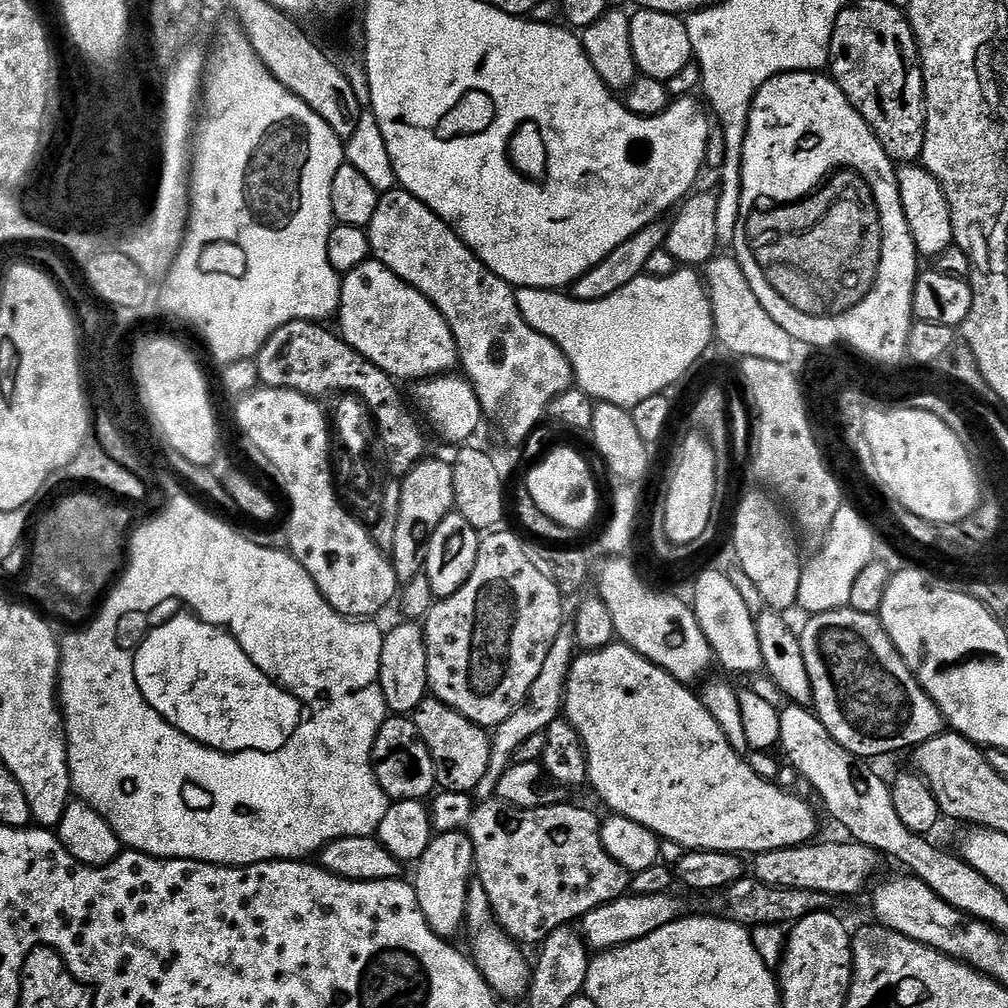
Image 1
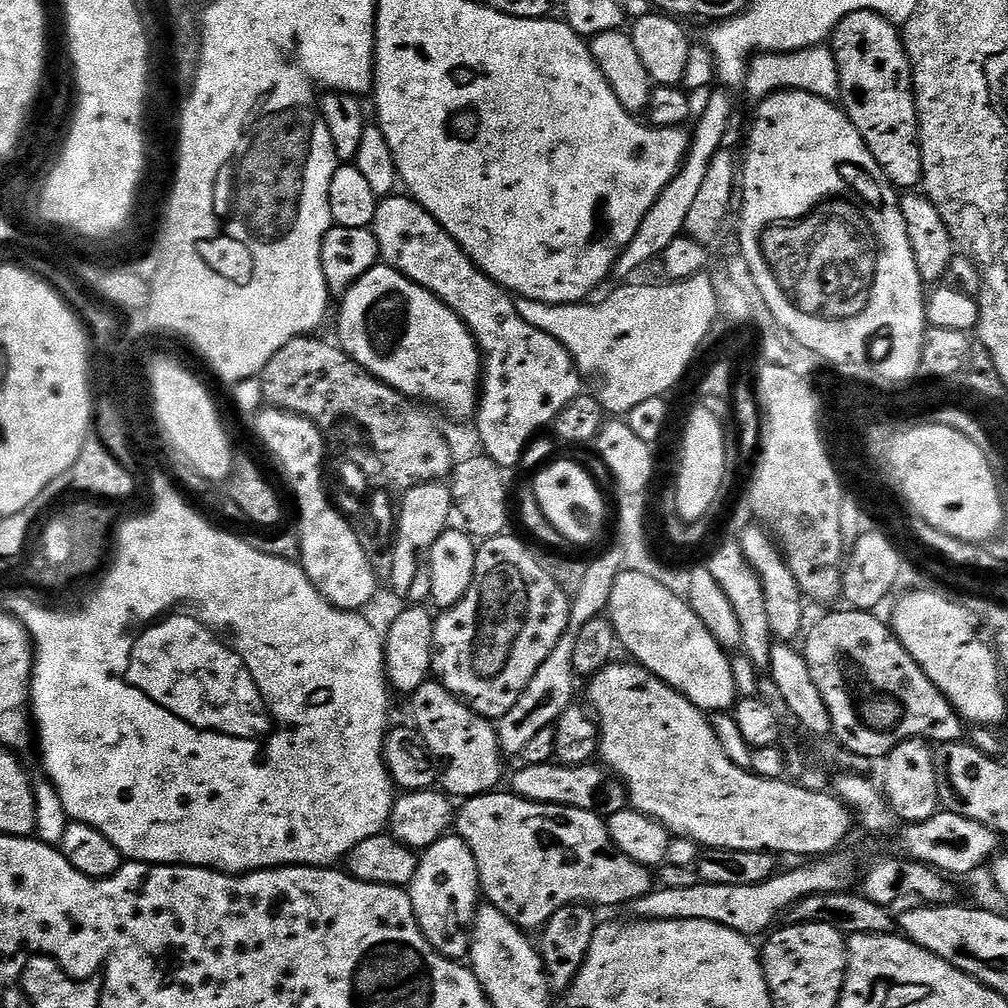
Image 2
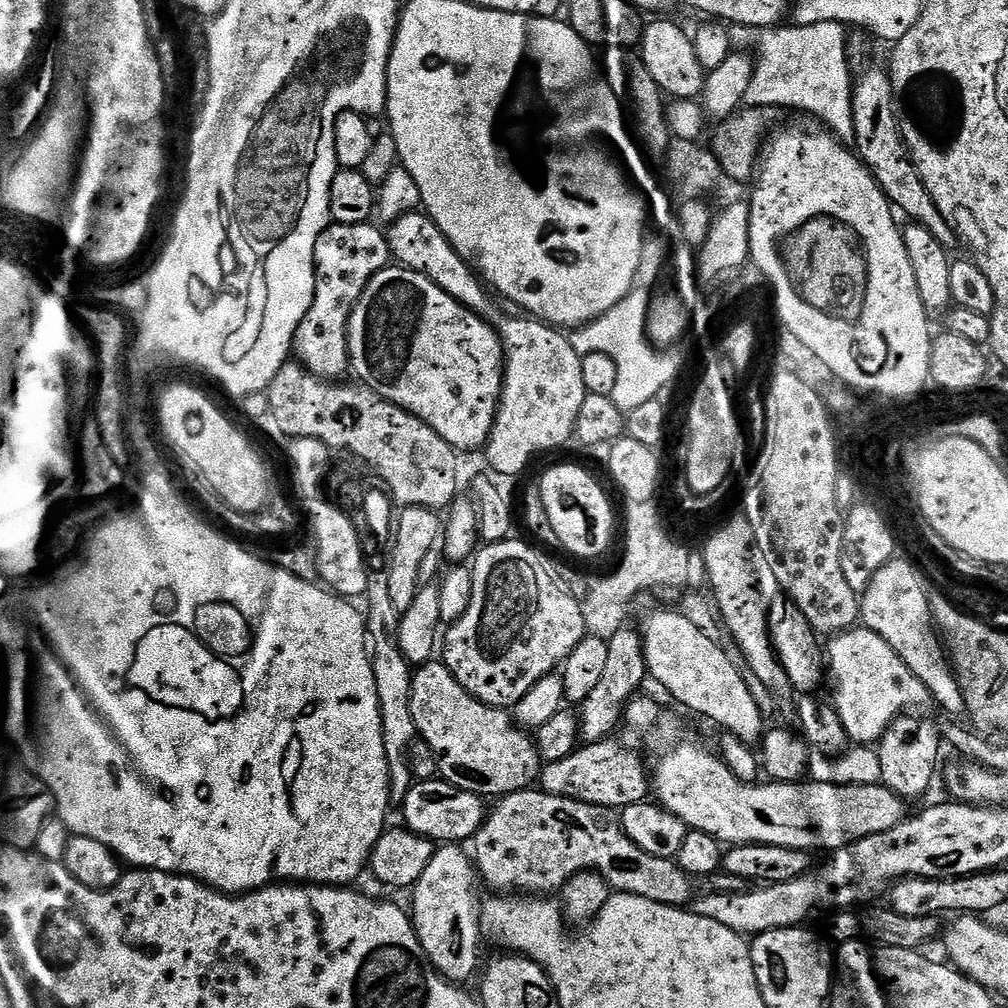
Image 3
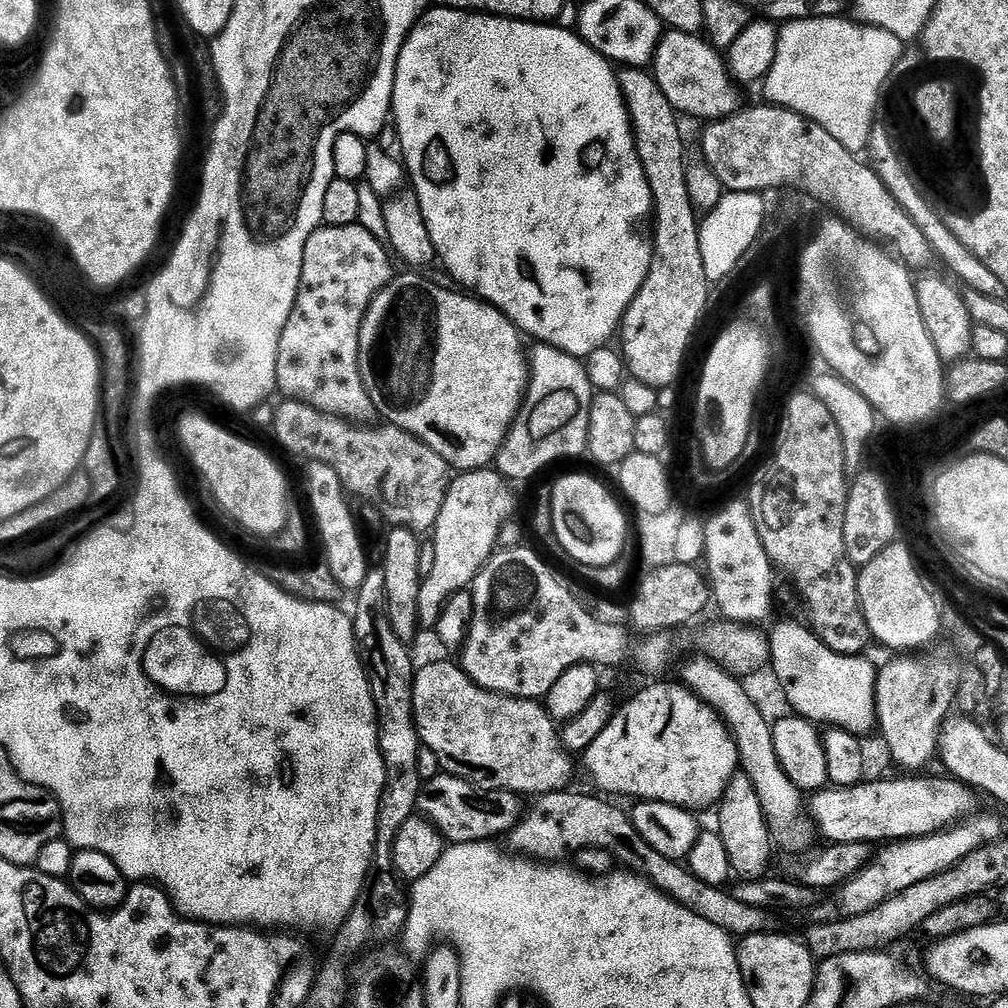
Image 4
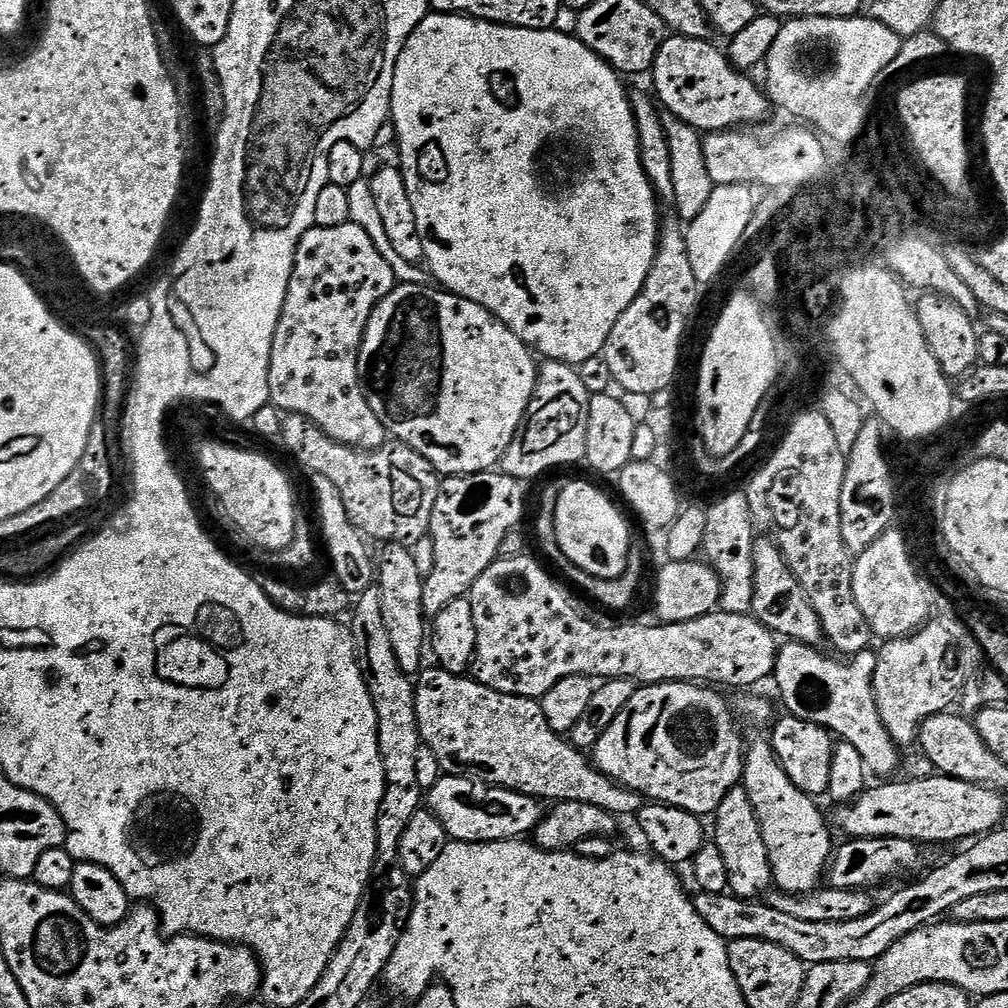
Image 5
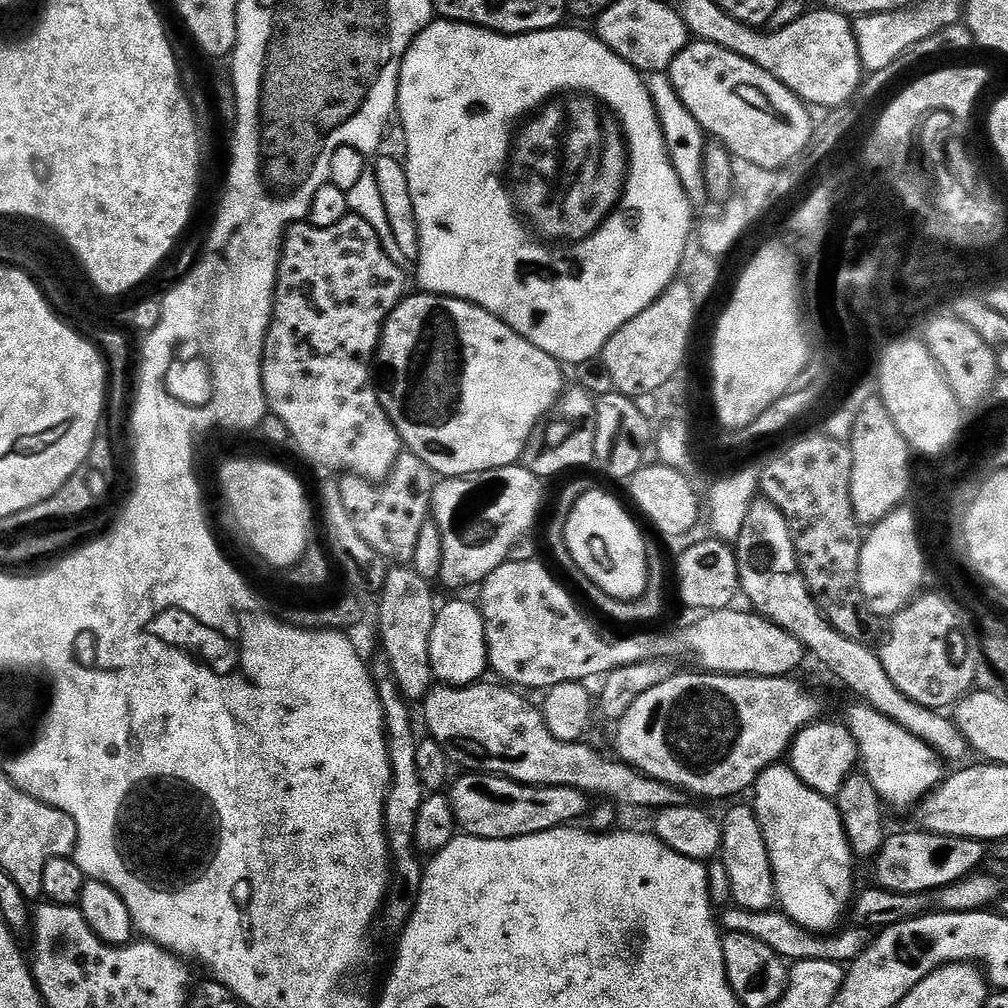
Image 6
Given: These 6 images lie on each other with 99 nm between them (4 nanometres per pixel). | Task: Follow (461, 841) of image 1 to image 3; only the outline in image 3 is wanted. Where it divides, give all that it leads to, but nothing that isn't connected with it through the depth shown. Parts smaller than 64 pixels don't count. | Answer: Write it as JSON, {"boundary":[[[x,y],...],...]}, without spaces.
{"boundary":[[[441,845],[426,866],[418,882],[413,885],[412,908],[410,915],[415,926],[415,934],[428,960],[447,978],[449,983],[464,984],[470,979],[478,966],[478,946],[482,944],[478,899],[474,896],[476,871],[471,855],[459,845]]]}

